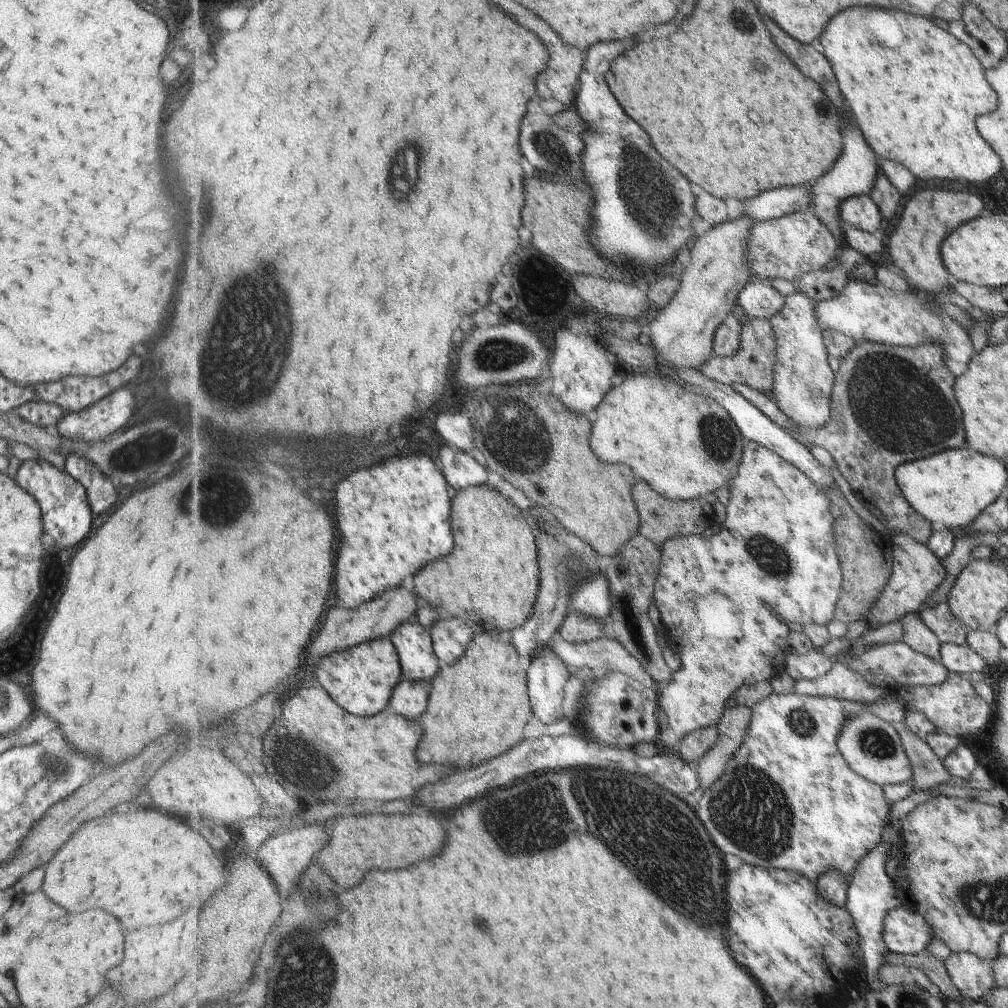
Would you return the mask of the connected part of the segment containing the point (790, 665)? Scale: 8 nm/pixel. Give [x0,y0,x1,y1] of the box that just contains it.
[787,646,833,681]

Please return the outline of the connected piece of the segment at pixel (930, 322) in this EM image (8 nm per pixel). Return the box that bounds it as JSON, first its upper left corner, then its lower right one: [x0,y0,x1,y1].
[817,276,975,376]

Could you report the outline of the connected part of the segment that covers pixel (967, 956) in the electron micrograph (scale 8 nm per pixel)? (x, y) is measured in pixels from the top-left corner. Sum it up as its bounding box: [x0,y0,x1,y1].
[944,951,994,1000]

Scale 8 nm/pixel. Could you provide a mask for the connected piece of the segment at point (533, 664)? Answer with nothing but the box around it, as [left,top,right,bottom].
[527,646,572,724]

